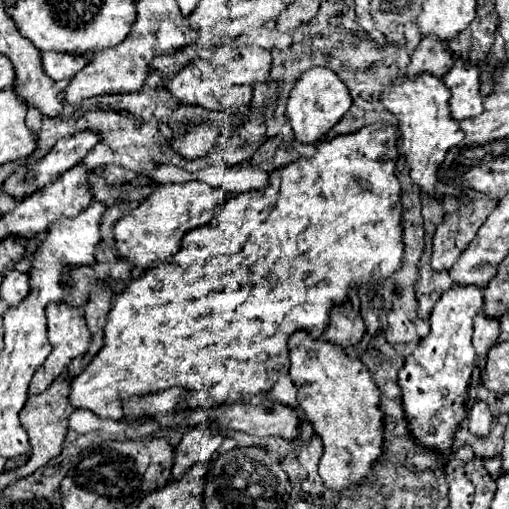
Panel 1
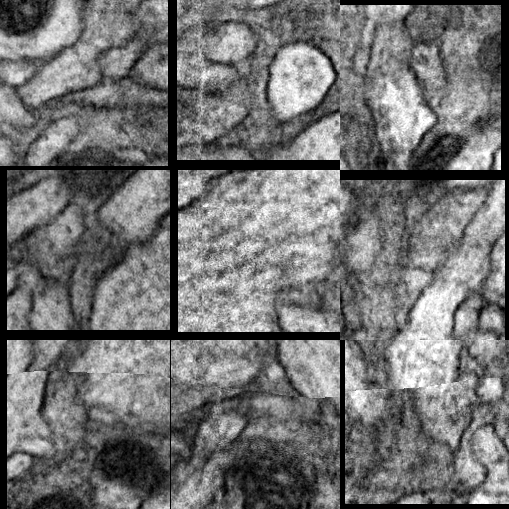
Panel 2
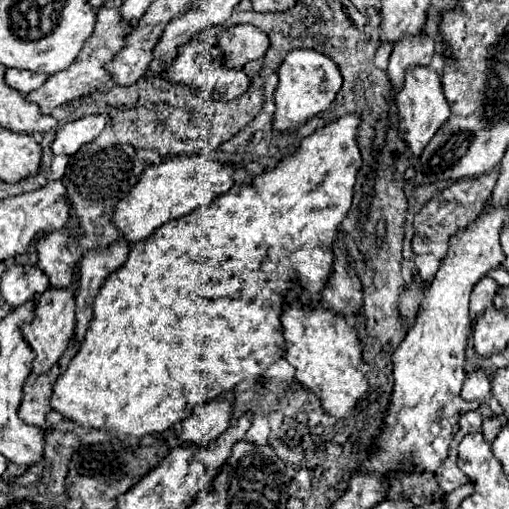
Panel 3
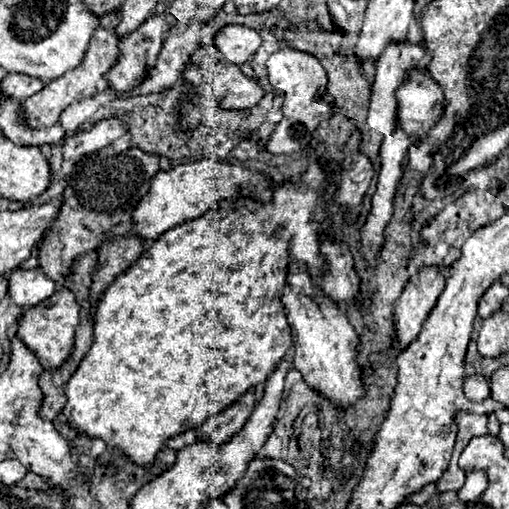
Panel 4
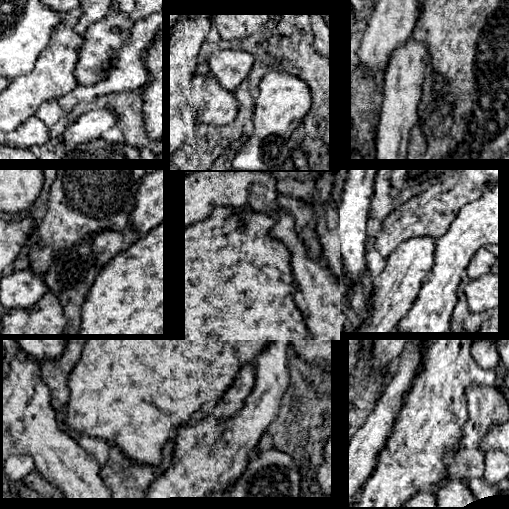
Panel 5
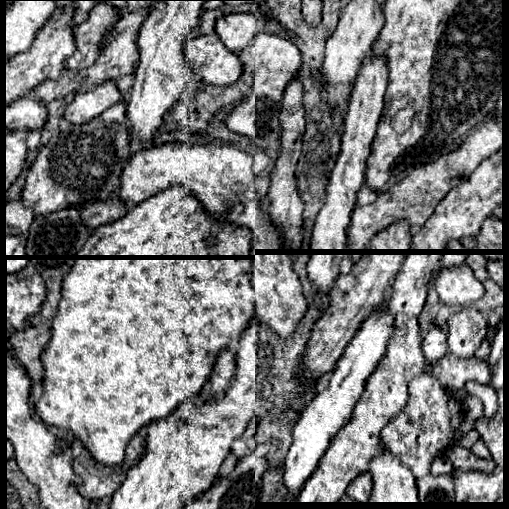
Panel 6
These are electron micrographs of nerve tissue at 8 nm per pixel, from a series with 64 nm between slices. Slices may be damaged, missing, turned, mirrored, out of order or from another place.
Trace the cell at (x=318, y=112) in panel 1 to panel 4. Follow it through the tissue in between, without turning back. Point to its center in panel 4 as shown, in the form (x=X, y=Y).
(x=297, y=81)

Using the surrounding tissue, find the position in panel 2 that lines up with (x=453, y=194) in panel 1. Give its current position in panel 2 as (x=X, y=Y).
(x=437, y=192)

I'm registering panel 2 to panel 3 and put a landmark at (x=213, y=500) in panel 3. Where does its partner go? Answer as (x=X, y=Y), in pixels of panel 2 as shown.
(x=230, y=499)

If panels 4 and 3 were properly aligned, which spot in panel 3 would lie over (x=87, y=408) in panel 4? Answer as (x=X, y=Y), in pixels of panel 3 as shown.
(x=73, y=404)

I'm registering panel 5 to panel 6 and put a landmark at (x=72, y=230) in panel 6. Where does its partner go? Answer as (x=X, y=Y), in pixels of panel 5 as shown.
(x=90, y=252)

